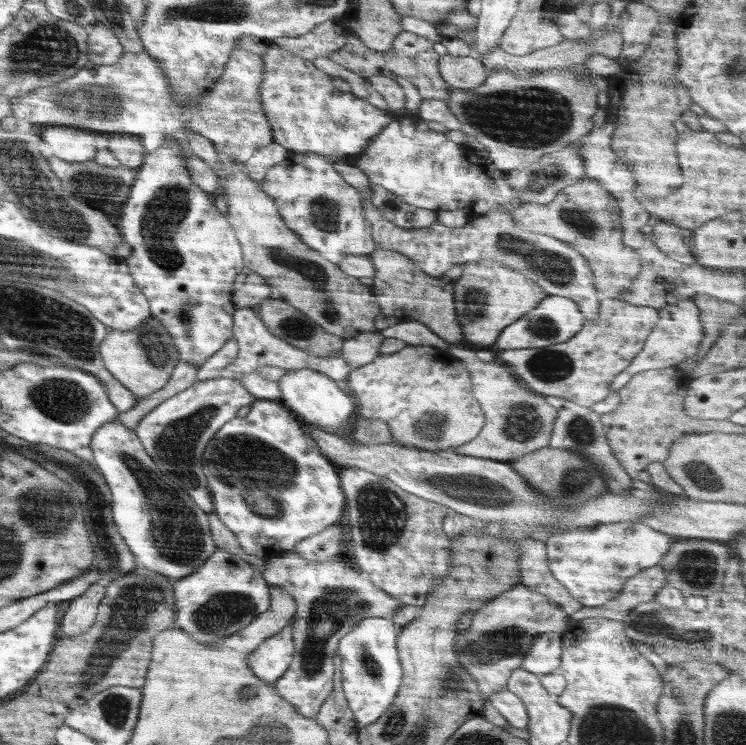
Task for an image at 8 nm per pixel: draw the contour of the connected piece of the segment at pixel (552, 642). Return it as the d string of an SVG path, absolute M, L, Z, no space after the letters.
M548 632L536 636L520 668L536 676L557 672L561 662L560 642L560 633Z

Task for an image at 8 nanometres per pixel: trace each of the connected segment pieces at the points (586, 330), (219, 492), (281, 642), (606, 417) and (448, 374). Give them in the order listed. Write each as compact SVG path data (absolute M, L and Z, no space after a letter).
M601 297L597 318L585 320L580 332L570 340L552 344L544 348L518 348L496 352L496 358L513 368L514 375L528 390L535 394L559 397L578 405L591 407L606 398L609 384L614 377L632 362L632 359L643 349L647 336L659 321L659 309L649 306L634 306L624 300Z
M258 399L254 400L250 407L250 411L244 417L236 417L229 420L216 434L208 441L204 454L202 455L202 468L208 483L209 491L212 495L214 503L214 514L228 527L238 539L240 546L252 556L259 556L262 558L270 558L277 554L292 551L293 548L299 544L301 540L309 536L322 532L325 528L336 522L344 521L342 510L346 506L345 496L342 492L340 479L333 463L329 461L313 444L313 440L308 435L304 435L302 429L296 421L295 413L288 409L280 401L270 401Z
M288 625L246 656L246 662L254 676L269 683L278 681L292 663L295 653L293 641L292 628Z
M677 366L638 372L624 388L618 390L620 406L614 412L600 414L612 452L632 478L650 483L650 473L646 471L648 464L664 462L672 444L687 434L710 430L708 420L688 418L684 412L685 395L690 383L690 378Z
M406 345L391 354L380 355L364 366L352 369L346 379L347 386L354 393L357 410L369 420L383 420L389 428L393 442L404 447L443 451L462 446L476 438L484 426L485 416L473 394L470 373L465 364L449 352L428 345Z

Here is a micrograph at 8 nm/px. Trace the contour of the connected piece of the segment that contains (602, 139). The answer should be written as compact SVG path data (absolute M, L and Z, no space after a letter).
M607 121L575 143L584 163L584 178L604 184L603 188L610 194L634 192L636 182L630 176L627 164L612 151L614 132L612 122Z

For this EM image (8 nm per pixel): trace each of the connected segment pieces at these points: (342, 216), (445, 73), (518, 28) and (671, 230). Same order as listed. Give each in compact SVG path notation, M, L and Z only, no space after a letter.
M291 152L289 158L268 169L262 190L274 198L277 211L300 240L336 265L349 255L370 255L377 250L371 224L363 213L356 188L344 182L328 158L312 153Z
M439 55L439 71L450 87L470 90L480 86L486 79L484 66L476 57Z
M519 10L502 34L502 42L498 45L506 52L520 56L560 44L564 37L558 30L558 25L542 18L546 18L545 15L536 16L536 12Z
M658 221L652 226L654 242L660 250L672 260L676 260L684 265L694 264L696 258L692 256L690 248L684 244L684 236L682 230L678 226L666 221Z

